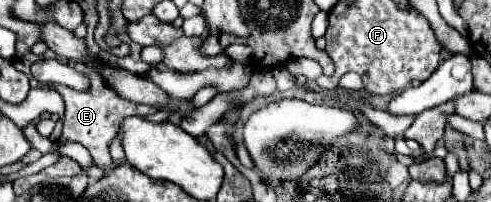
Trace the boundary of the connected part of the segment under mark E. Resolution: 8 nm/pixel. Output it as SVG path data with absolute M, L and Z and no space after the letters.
M63 58L61 62L77 68L79 72L83 72L89 80L91 80L91 90L89 92L77 92L69 86L61 86L61 84L41 84L37 82L31 74L29 74L29 84L31 88L37 86L37 88L53 88L57 90L63 100L65 100L65 118L63 118L63 140L75 140L79 144L83 144L89 154L93 156L93 160L99 164L99 166L111 166L113 160L111 160L111 154L109 154L109 142L115 138L115 134L119 132L121 128L121 122L127 118L127 116L135 116L135 114L151 114L157 110L157 106L147 106L147 104L135 104L135 102L129 102L125 98L121 98L115 90L111 90L103 76L99 74L97 68L91 68L89 64L83 64L83 62L75 62L75 60L69 60L69 58Z

